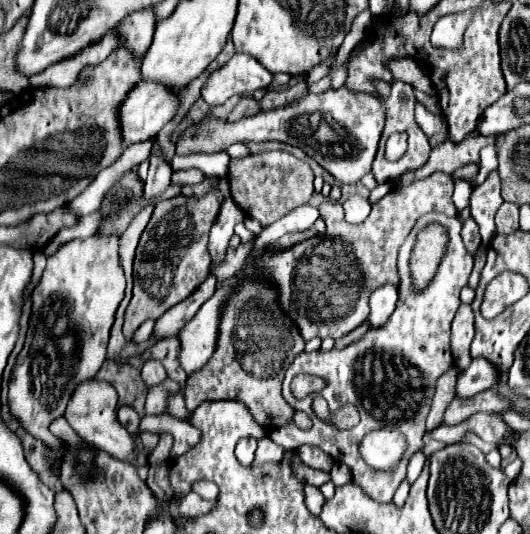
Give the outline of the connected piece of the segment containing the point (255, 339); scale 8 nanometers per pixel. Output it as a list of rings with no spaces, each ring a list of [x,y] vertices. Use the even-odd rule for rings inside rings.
[[[246,279],[234,285],[220,313],[214,355],[200,371],[188,375],[184,395],[186,407],[190,411],[194,411],[204,401],[240,399],[250,407],[250,413],[266,431],[274,431],[292,421],[294,409],[284,401],[280,391],[284,371],[294,361],[294,357],[302,353],[304,343],[292,319],[282,311],[276,287],[268,285],[268,281],[258,279]]]

